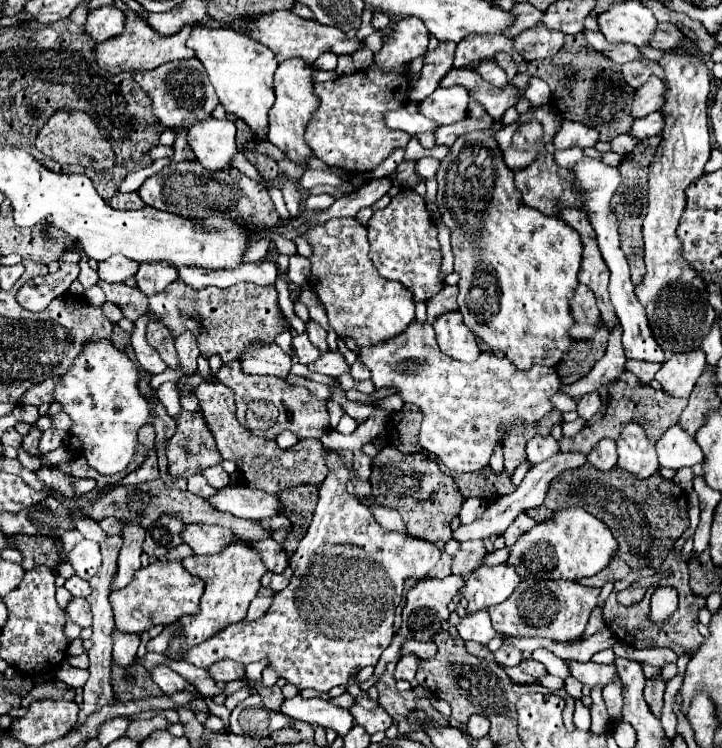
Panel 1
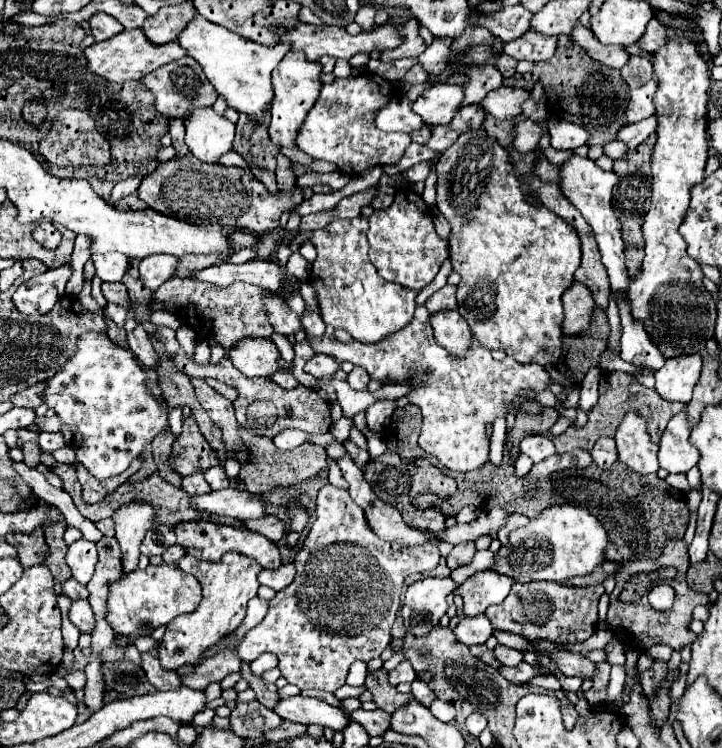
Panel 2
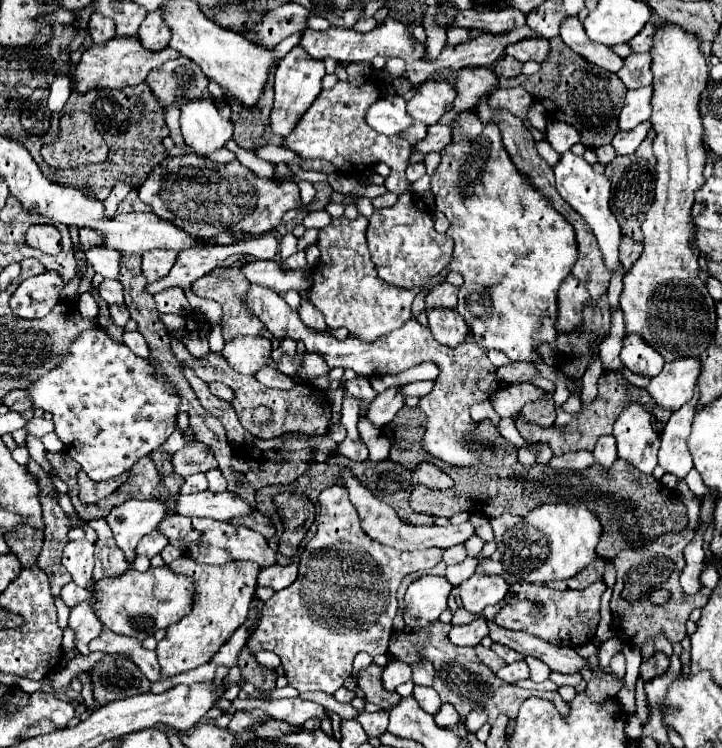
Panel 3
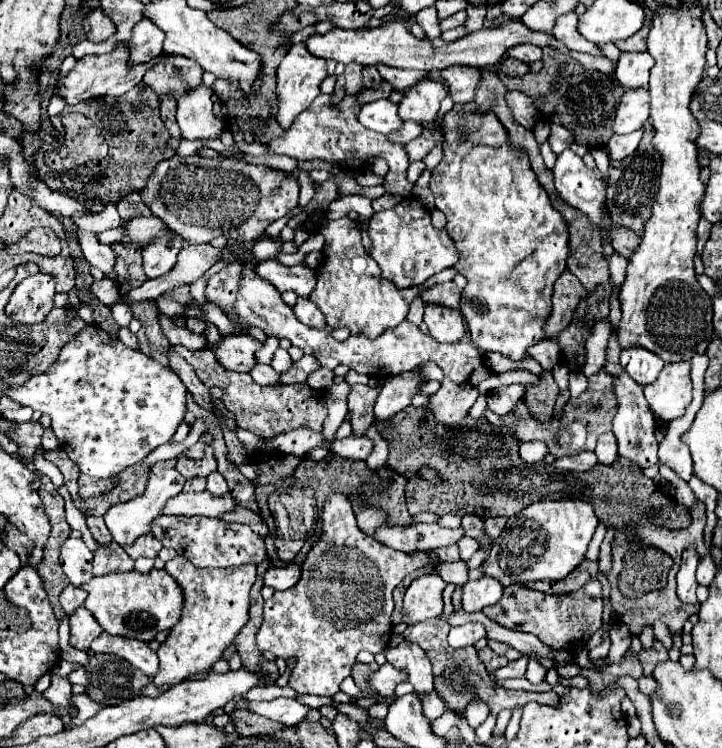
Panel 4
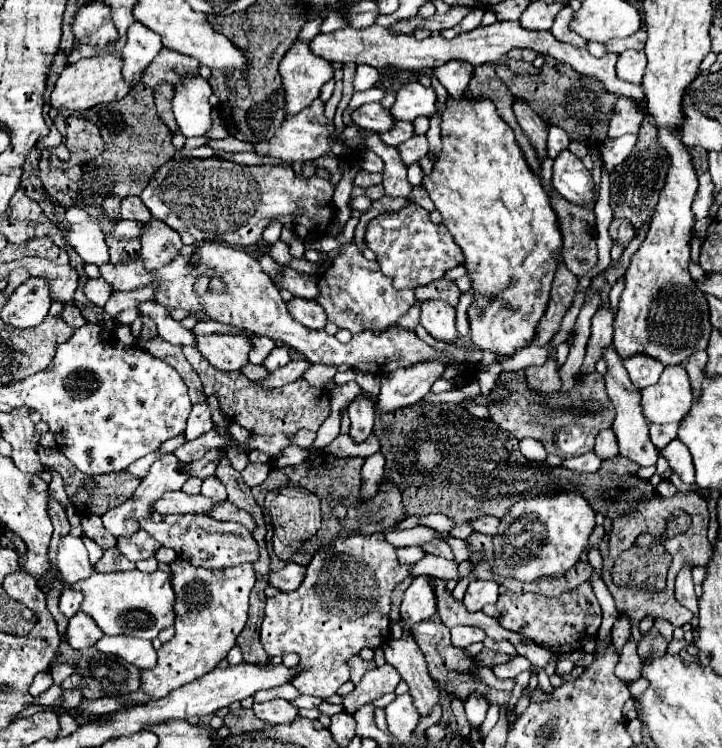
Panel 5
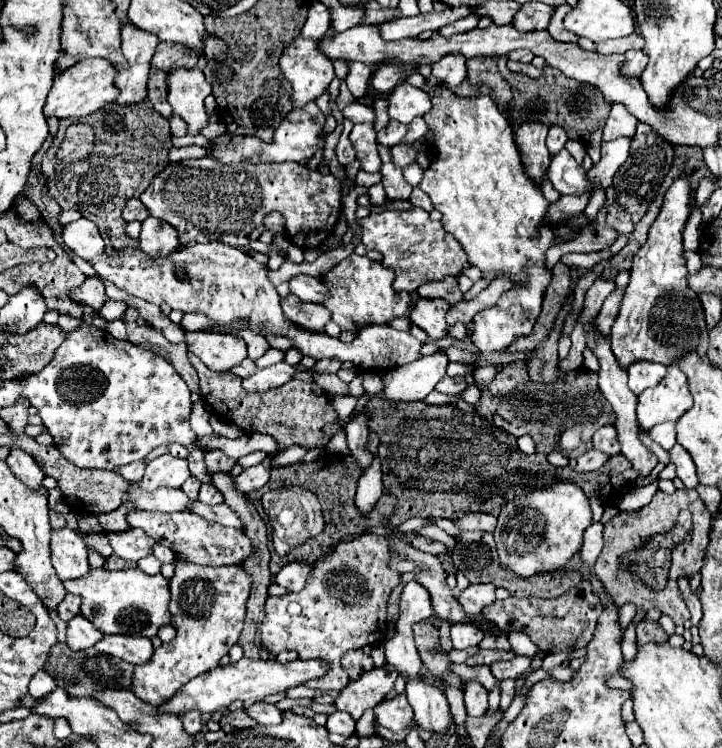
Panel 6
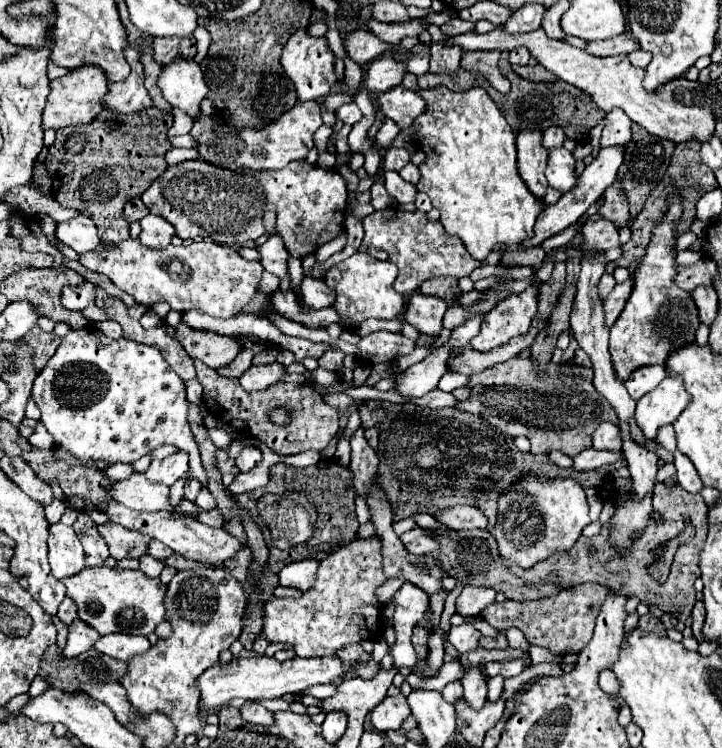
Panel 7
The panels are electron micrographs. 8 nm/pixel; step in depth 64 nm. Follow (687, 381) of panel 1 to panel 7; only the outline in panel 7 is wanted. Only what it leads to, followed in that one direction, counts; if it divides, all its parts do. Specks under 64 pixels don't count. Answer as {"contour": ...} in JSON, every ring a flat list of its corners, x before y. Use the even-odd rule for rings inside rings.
{"contour":[[668,376,636,404,636,424,648,440,656,440,662,426,672,424,690,402,682,378]]}

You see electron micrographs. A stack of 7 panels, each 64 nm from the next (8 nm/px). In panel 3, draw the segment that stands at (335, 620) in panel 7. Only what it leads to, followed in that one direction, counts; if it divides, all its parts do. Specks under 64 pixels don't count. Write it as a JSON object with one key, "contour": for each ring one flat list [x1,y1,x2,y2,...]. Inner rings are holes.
{"contour":[[326,488,320,494,318,532,308,542,300,556,300,574,292,586,274,592,274,596,264,602,262,620,254,634,250,636,248,648,254,654,258,650,270,650,278,654,290,686,296,688,298,692,320,690,326,694,334,694,352,674,352,660,358,652,368,652,370,656,386,654,388,640,392,634,392,620,398,610,396,588,402,582,402,578,416,570,434,568,440,560,442,560,440,548,400,552,396,548,372,540,360,528,358,512,348,500,346,488]]}

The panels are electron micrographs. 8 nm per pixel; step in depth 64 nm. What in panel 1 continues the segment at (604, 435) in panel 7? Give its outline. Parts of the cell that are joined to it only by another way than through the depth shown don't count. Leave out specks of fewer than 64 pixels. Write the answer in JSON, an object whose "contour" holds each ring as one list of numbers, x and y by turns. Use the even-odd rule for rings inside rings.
{"contour":[[604,438,602,442,598,442,598,446,594,446,594,450,588,454,588,462,598,468,598,470,610,470,616,464,616,442]]}

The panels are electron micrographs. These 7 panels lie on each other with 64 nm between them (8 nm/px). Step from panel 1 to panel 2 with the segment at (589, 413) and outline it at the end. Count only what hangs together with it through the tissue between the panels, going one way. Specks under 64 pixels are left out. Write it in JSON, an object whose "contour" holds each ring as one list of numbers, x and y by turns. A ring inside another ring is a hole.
{"contour":[[590,368,582,380,582,392,580,392,580,408,582,410,592,410,594,404,598,402,598,380,600,380,600,368]]}

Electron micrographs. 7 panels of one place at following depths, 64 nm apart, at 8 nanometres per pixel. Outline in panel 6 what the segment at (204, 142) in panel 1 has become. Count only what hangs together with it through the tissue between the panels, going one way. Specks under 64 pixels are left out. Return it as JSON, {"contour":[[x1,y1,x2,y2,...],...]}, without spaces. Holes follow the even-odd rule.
{"contour":[[176,68,166,78,168,102,188,124,188,134,198,134,208,124,204,98,212,92,200,68]]}

